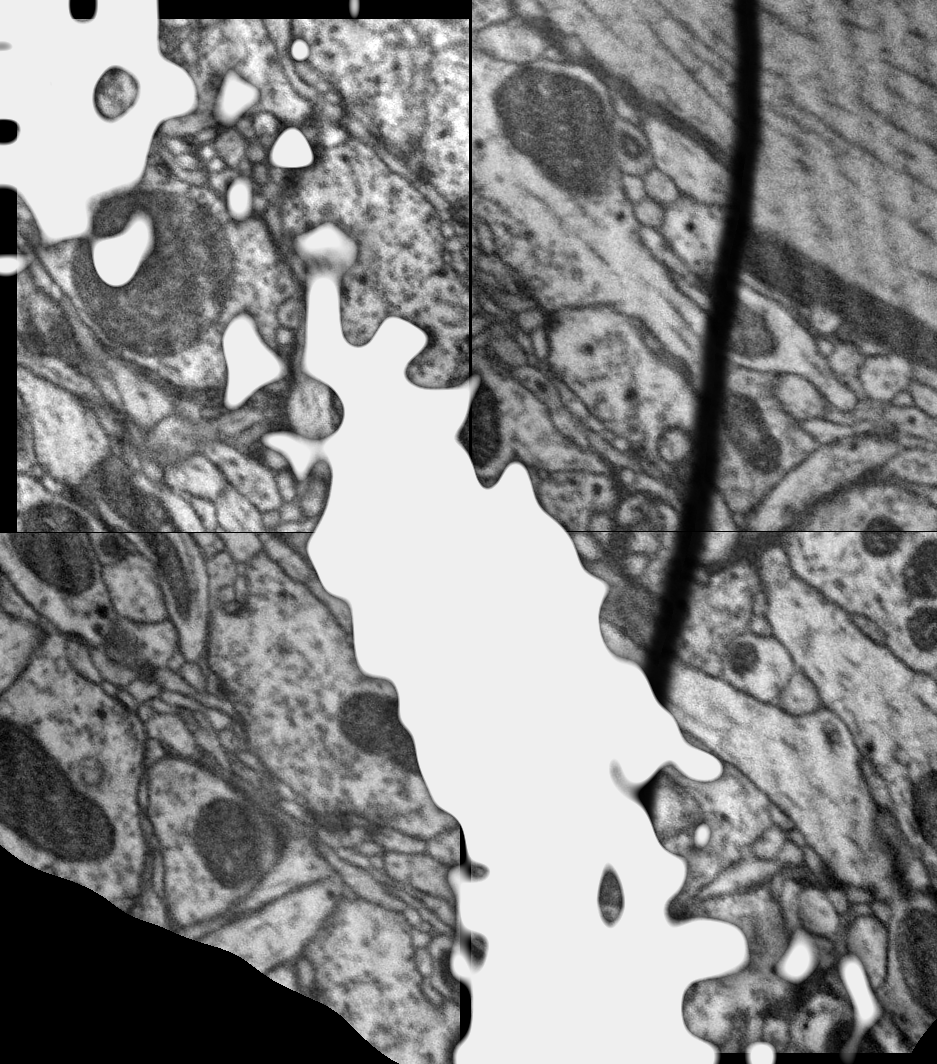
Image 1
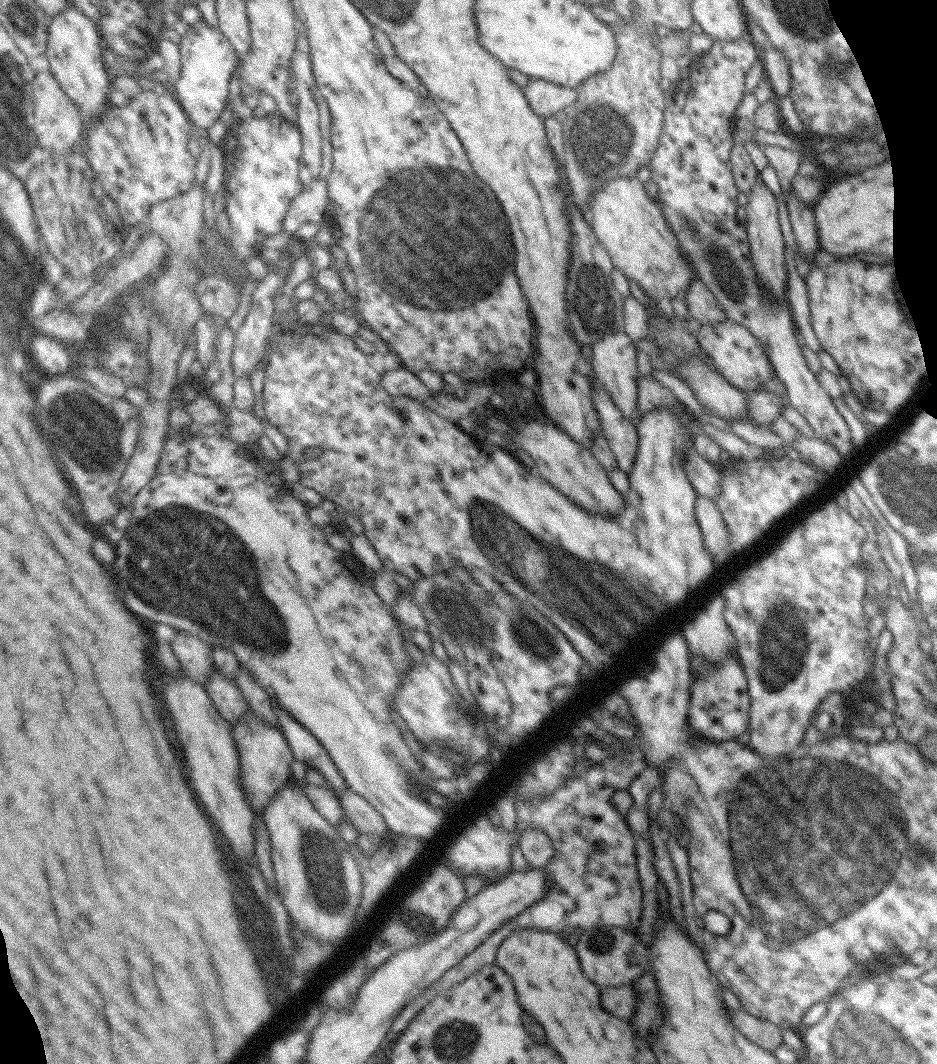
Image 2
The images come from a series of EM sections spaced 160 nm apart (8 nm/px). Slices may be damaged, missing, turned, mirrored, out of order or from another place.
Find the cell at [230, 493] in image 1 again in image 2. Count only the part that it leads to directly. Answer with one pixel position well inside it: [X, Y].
[704, 479]

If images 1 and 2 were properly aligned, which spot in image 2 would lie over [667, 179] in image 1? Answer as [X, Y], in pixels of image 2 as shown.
[196, 668]

